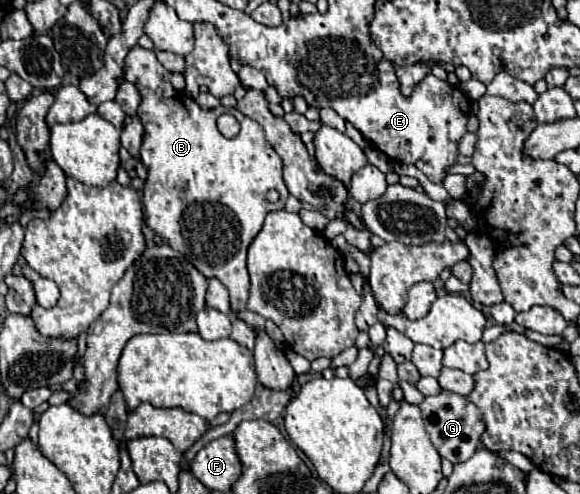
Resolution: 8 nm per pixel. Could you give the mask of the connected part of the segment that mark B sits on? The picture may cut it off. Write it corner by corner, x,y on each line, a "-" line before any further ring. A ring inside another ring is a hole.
132,48
126,56
124,78
132,82
142,96
138,116
146,130
140,148
140,160
148,170
148,180
142,190
146,224
160,234
168,246
188,256
206,278
216,276
230,292
232,310
242,310
250,288
246,250
262,230
266,214
284,208
288,198
280,158
264,140
260,124
236,108
218,106
214,110
202,110
192,98
182,98
186,94
172,88
168,80
170,72
158,62
154,50
-
220,114
238,118
242,130
234,140
226,140
218,132
216,118
-
270,188
280,192
276,204
266,200

